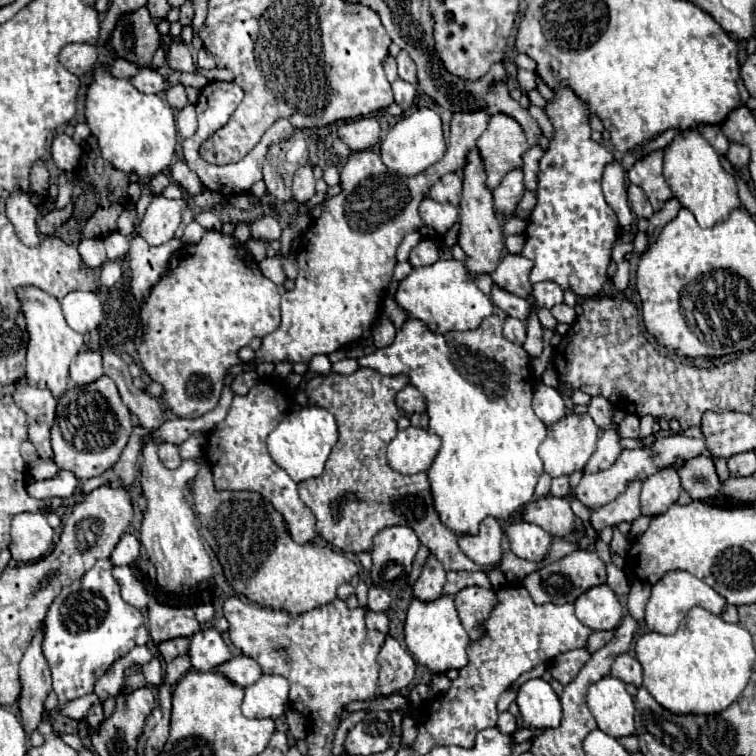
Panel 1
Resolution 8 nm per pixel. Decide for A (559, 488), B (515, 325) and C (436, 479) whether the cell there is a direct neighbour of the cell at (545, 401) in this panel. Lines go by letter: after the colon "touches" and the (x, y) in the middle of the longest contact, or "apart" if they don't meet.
A: apart
B: apart
C: touches (533, 408)

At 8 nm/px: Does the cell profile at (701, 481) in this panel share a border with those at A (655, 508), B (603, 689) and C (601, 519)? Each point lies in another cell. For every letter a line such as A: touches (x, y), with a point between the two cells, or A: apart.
A: touches (679, 478)
B: apart
C: apart

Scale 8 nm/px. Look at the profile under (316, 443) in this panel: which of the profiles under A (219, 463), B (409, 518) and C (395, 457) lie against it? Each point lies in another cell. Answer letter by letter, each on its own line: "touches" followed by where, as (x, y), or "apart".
A: touches (269, 452)
B: touches (333, 446)
C: apart

